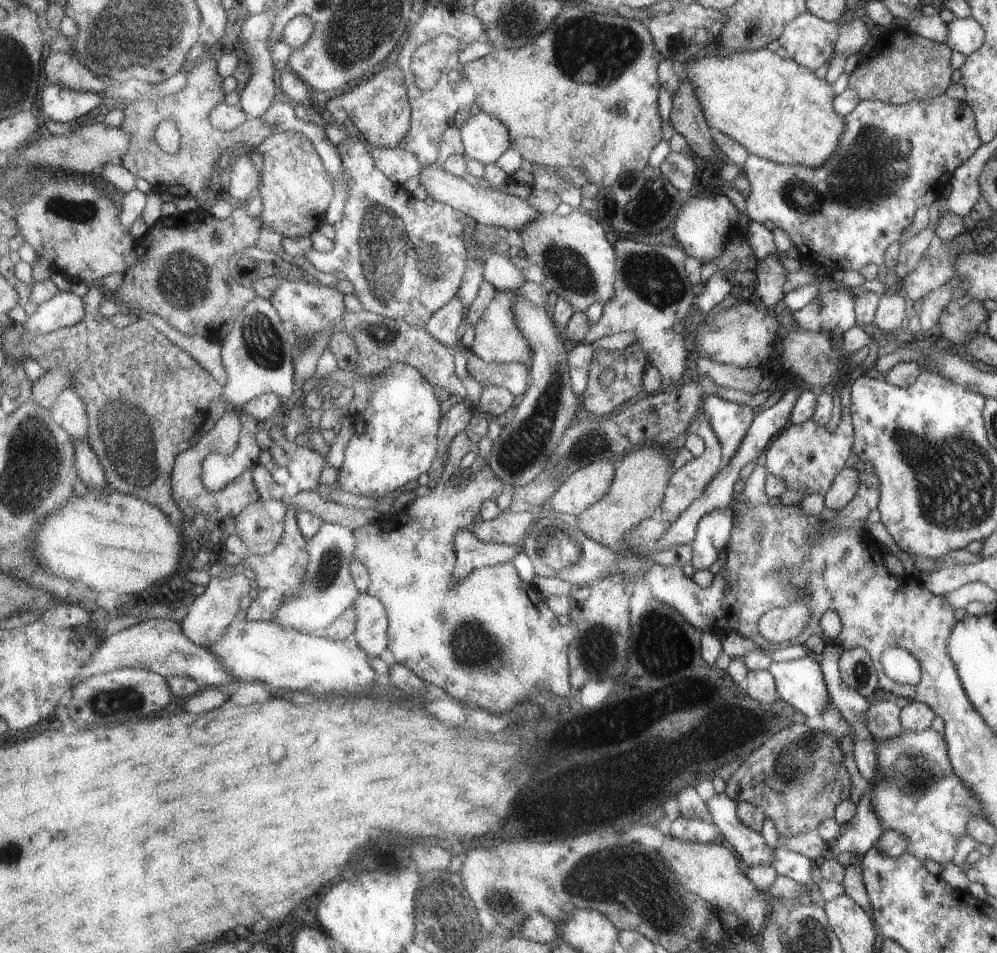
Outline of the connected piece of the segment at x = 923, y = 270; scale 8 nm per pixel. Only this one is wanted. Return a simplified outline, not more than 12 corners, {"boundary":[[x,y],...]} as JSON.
{"boundary":[[969,233],[934,236],[896,292],[913,302],[945,285],[950,260],[975,248]]}

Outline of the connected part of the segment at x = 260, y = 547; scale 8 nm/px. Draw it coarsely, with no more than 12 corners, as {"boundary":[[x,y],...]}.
{"boundary":[[259,499],[234,518],[252,555],[281,544],[289,506]]}

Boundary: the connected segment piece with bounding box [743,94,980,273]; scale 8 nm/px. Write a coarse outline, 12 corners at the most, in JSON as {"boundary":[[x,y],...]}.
{"boundary":[[939,95],[859,101],[818,167],[751,155],[745,212],[881,266],[979,148]]}

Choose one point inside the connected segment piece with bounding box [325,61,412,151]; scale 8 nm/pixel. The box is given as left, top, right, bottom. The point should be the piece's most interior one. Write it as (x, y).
(380, 108)

